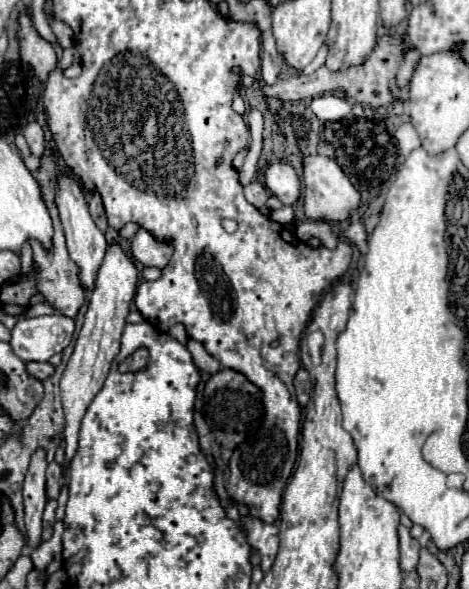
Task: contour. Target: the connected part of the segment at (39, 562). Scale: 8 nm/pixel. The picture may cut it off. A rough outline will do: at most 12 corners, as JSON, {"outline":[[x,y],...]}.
{"outline":[[57,522],[51,540],[31,554],[35,570],[45,572],[55,552],[61,552],[63,522]]}

